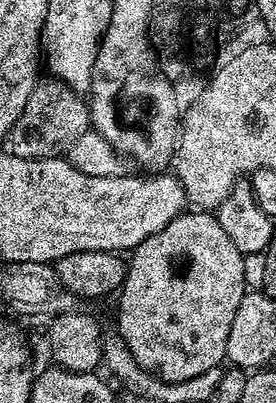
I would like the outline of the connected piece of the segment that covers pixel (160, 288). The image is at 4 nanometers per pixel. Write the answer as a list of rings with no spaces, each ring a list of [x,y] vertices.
[[[209,212],[181,213],[159,232],[147,236],[128,255],[117,298],[117,334],[121,345],[145,373],[162,382],[182,382],[203,372],[218,369],[226,361],[227,338],[231,324],[247,293],[245,286],[246,259],[231,244],[219,220]]]

